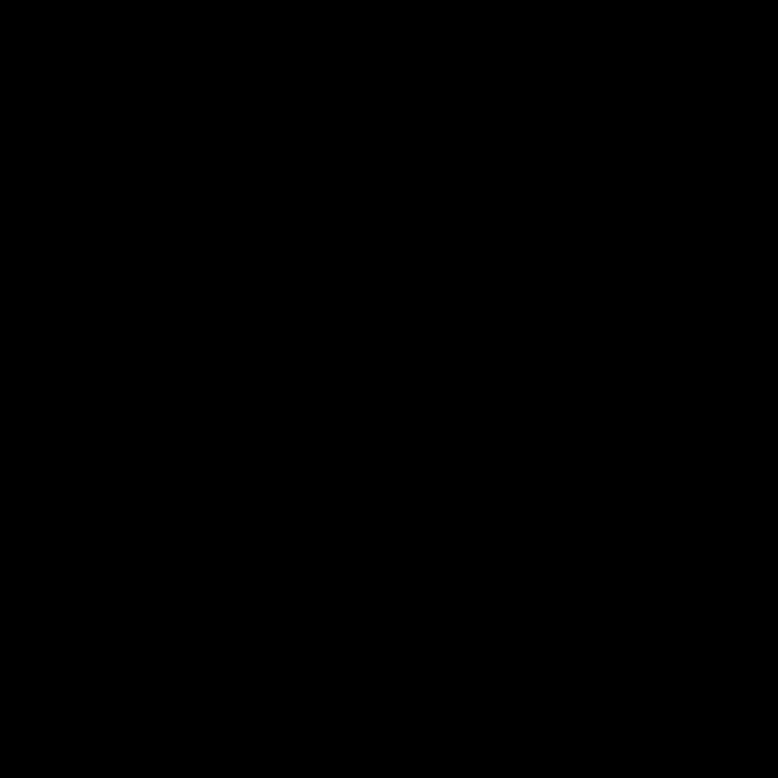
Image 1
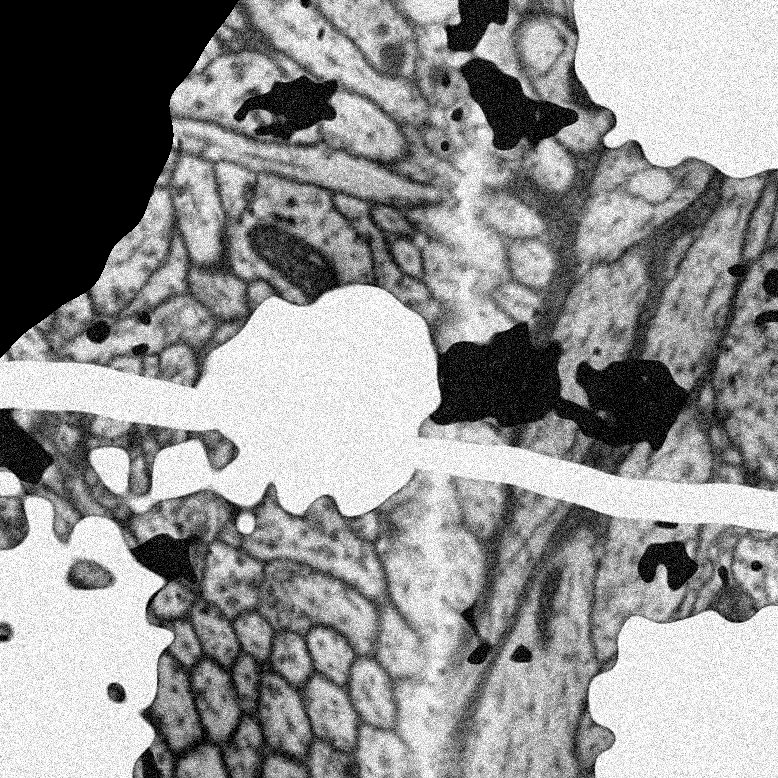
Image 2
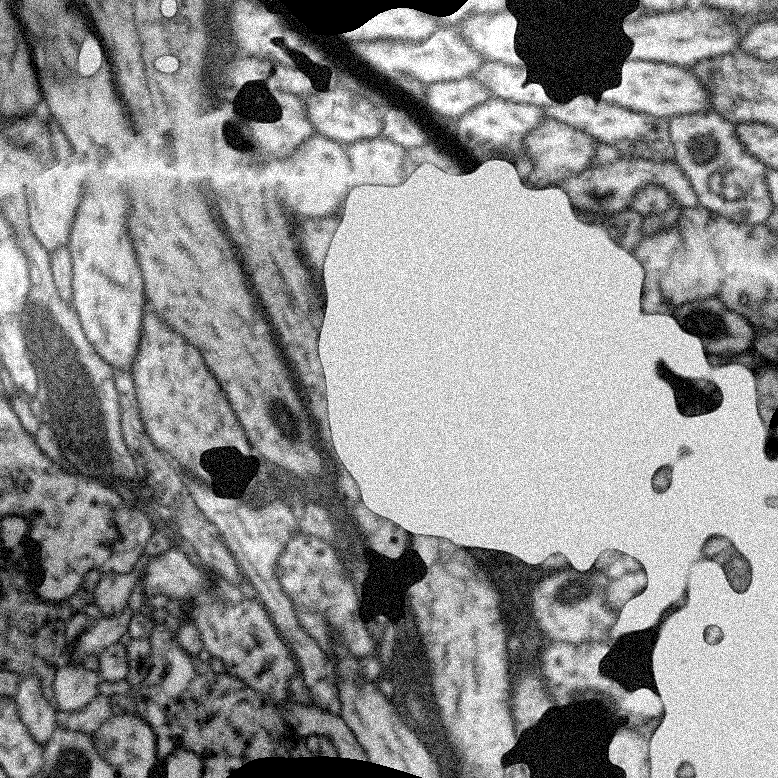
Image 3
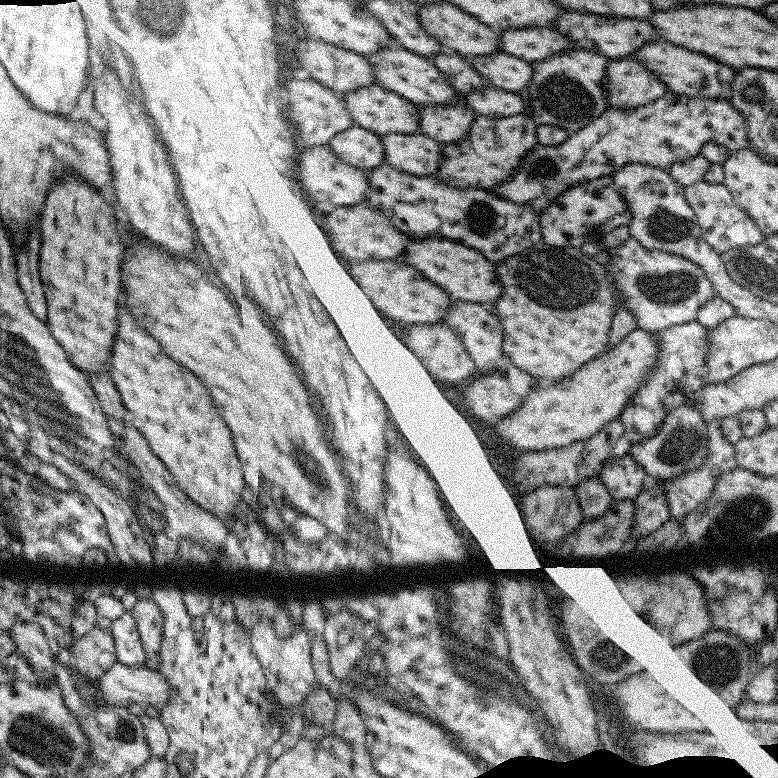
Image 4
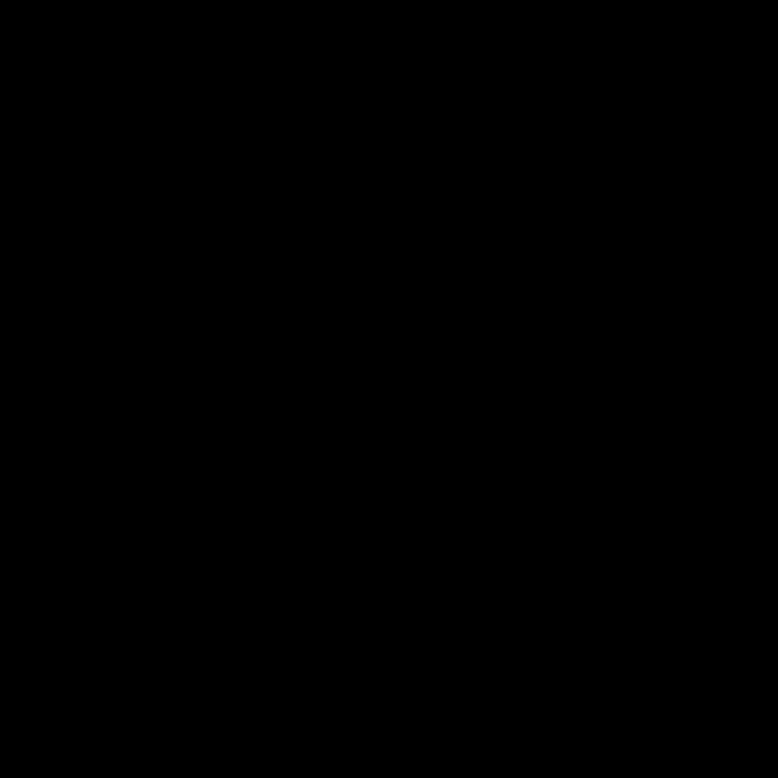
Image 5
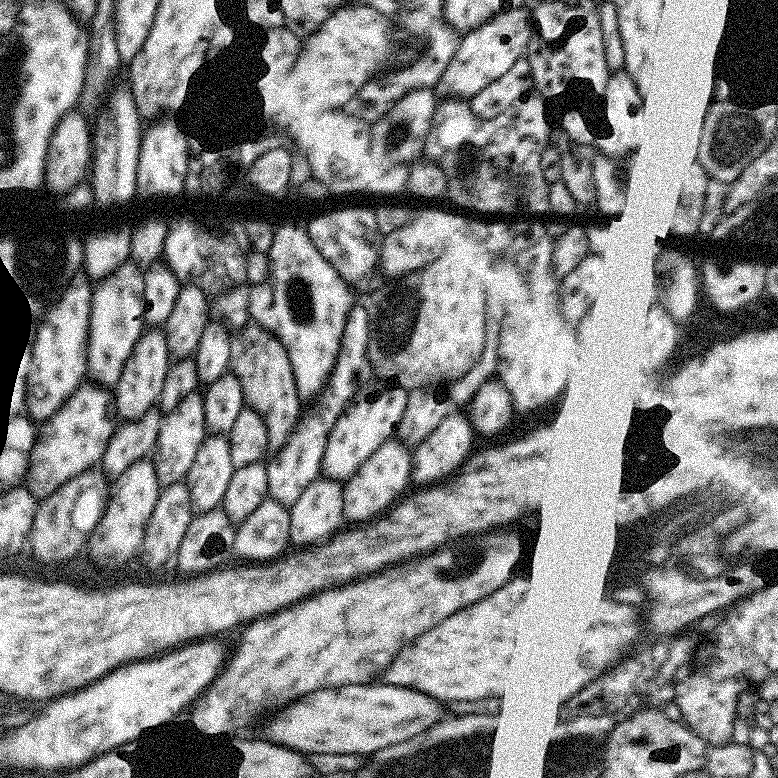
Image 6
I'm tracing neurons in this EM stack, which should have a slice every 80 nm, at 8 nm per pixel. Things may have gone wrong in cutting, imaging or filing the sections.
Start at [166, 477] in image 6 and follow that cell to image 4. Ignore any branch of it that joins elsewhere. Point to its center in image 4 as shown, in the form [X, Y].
[410, 76]

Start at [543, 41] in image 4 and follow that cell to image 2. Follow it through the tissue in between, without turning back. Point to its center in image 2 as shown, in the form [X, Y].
[184, 645]

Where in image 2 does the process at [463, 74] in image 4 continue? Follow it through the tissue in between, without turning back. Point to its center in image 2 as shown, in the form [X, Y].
[246, 677]

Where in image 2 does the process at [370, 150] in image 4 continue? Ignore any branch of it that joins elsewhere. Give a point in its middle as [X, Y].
[371, 692]

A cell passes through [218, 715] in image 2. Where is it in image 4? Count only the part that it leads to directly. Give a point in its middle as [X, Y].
[448, 24]

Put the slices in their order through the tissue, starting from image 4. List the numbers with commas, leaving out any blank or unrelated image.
4, 3, 6, 2

